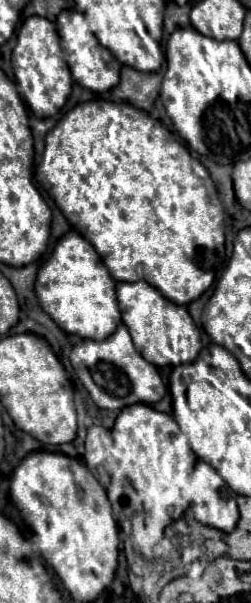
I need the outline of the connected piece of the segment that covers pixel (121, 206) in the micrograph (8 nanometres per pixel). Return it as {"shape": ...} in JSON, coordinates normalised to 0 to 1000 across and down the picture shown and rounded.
{"shape":[[[371,164],[347,171],[323,171],[307,177],[291,177],[227,207],[219,214],[203,214],[187,221],[179,231],[179,254],[163,270],[139,280],[139,294],[147,300],[179,310],[179,317],[219,330],[219,337],[235,340],[235,347],[251,350],[251,357],[267,360],[267,367],[355,400],[371,403],[378,416],[402,423],[418,443],[434,446],[442,459],[458,466],[586,466],[602,476],[618,476],[625,483],[641,483],[641,489],[657,489],[673,499],[705,502],[705,506],[745,506],[761,499],[777,499],[801,486],[817,486],[841,469],[857,466],[857,439],[873,439],[873,430],[896,426],[896,383],[888,383],[888,360],[896,350],[880,350],[888,337],[865,323],[865,313],[825,287],[825,280],[761,260],[753,247],[713,237],[689,221],[633,201],[594,194],[578,184],[522,177],[514,171],[450,171],[450,167],[410,167],[410,164]]]}

